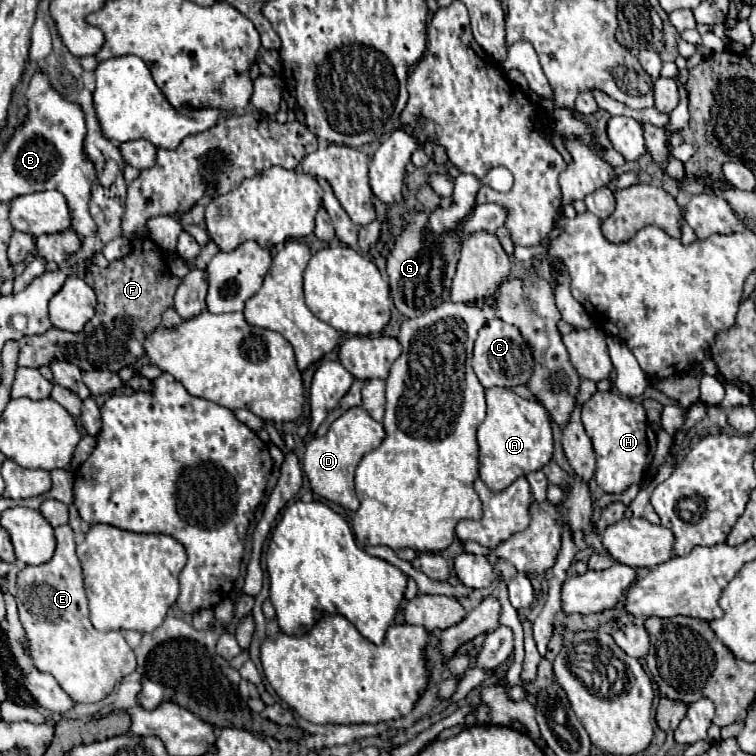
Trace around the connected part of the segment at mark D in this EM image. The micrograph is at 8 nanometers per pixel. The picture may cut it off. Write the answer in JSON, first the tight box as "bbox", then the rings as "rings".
{"bbox":[303,407,385,511],"rings":[[[351,407],[349,411],[345,411],[337,421],[333,421],[327,435],[313,437],[307,443],[305,457],[303,457],[303,471],[309,477],[311,489],[317,495],[321,495],[329,501],[335,501],[349,511],[357,511],[359,499],[357,499],[355,483],[353,483],[355,469],[357,469],[361,457],[367,455],[369,451],[377,449],[383,439],[385,439],[383,425],[379,421],[375,421],[363,407]]]}

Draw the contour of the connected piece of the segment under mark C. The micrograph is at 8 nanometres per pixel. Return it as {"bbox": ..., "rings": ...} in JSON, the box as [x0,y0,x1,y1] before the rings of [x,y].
{"bbox":[473,319,535,387],"rings":[[[489,319],[487,327],[479,331],[479,337],[475,341],[475,351],[473,351],[473,371],[479,377],[483,387],[517,387],[517,385],[527,385],[535,369],[535,359],[533,359],[533,349],[529,343],[523,339],[521,331],[513,325],[503,323],[501,319]]]}

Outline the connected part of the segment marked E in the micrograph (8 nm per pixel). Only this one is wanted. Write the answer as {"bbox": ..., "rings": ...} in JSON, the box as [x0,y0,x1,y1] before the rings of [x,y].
{"bbox":[15,525,137,703],"rings":[[[69,525],[57,527],[55,539],[57,549],[51,561],[19,571],[15,595],[19,619],[27,633],[33,665],[51,673],[75,703],[95,703],[107,697],[125,675],[135,671],[137,659],[121,631],[97,631],[89,621],[73,529]]]}

